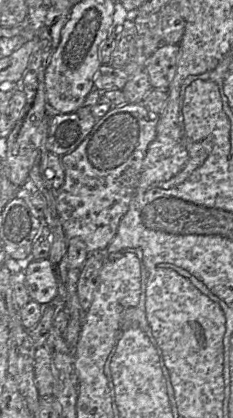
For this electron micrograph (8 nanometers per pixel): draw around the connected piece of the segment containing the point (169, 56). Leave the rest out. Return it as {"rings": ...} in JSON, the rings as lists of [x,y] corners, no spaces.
{"rings":[[[162,44],[148,59],[145,70],[151,86],[168,89],[178,65],[179,44]]]}

